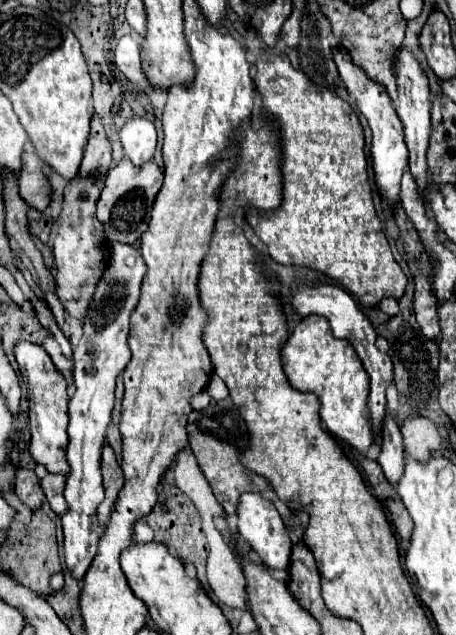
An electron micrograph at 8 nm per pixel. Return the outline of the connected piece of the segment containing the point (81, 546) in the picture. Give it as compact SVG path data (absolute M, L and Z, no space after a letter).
M112 243L112 261L104 269L104 275L100 277L100 283L96 285L96 295L92 297L92 303L88 307L88 315L84 315L84 335L80 339L80 345L74 349L74 395L70 399L70 445L68 445L68 463L70 463L70 475L66 481L64 497L68 501L68 513L62 515L62 529L64 529L64 557L66 567L70 575L76 581L84 579L84 573L88 571L96 551L98 551L98 523L96 523L96 507L104 499L102 489L102 475L100 475L100 451L106 439L106 429L110 425L112 417L112 405L114 405L114 381L124 371L124 367L130 361L130 347L128 347L128 335L130 335L130 315L138 303L140 297L140 285L146 275L146 263L140 255L140 251L132 245L124 243Z

